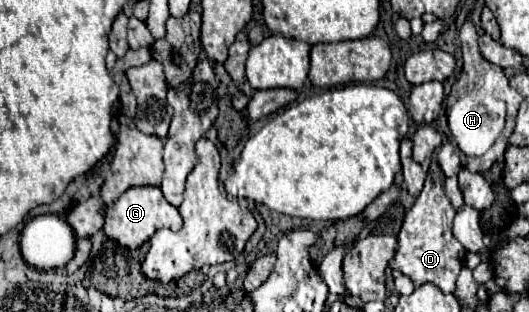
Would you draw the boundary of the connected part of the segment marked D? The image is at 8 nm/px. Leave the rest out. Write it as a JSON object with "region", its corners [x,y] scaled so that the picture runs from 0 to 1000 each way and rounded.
{"region":[[[815,513],[811,545],[807,545],[803,603],[792,622],[792,635],[784,641],[781,667],[766,686],[758,744],[750,756],[750,769],[754,769],[750,814],[737,840],[737,853],[743,862],[758,865],[766,885],[773,885],[784,917],[819,904],[841,942],[849,942],[849,936],[860,936],[864,878],[879,833],[879,795],[853,750],[853,705],[860,692],[860,667],[853,660],[849,635],[841,628],[834,564],[837,564],[837,551],[834,551],[830,526],[822,513]]]}

